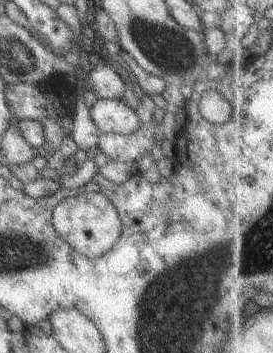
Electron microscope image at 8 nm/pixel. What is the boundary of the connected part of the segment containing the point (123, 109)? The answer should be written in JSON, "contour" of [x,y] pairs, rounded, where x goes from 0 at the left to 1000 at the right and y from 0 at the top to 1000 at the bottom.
{"contour":[[[451,280],[352,283],[322,309],[333,343],[366,380],[484,380],[513,354],[495,312],[451,292]]]}

